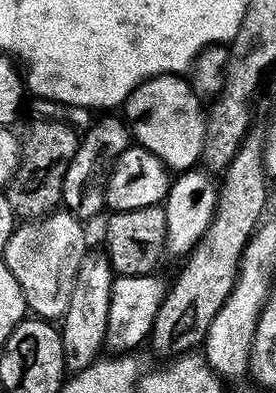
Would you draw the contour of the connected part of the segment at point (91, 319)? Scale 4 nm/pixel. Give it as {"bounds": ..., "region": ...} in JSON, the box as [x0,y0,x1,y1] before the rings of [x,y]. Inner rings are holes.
{"bounds":[61,252,115,372],"region":[[[98,252],[88,257],[81,266],[80,274],[73,288],[72,298],[65,316],[61,320],[61,339],[64,342],[66,369],[71,372],[85,370],[100,357],[100,350],[106,343],[106,330],[110,314],[110,298],[112,298],[115,271],[108,255]]]}

